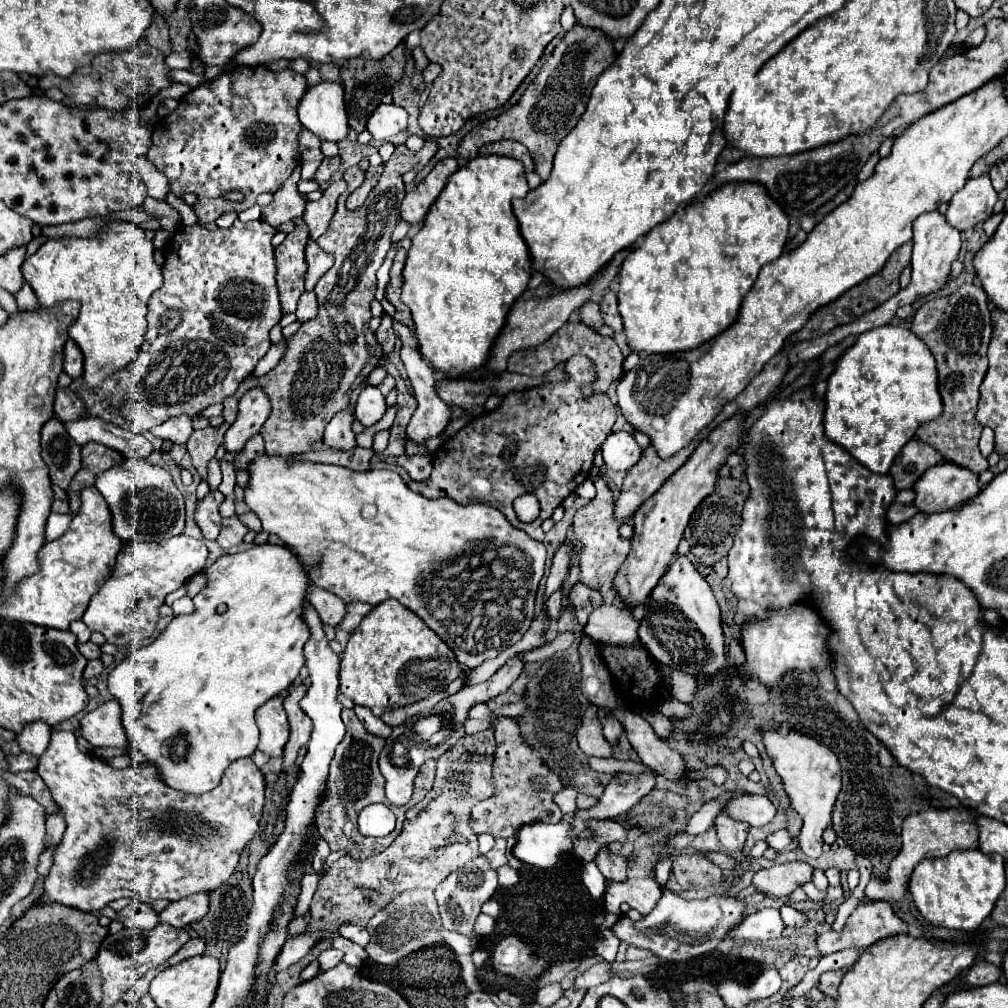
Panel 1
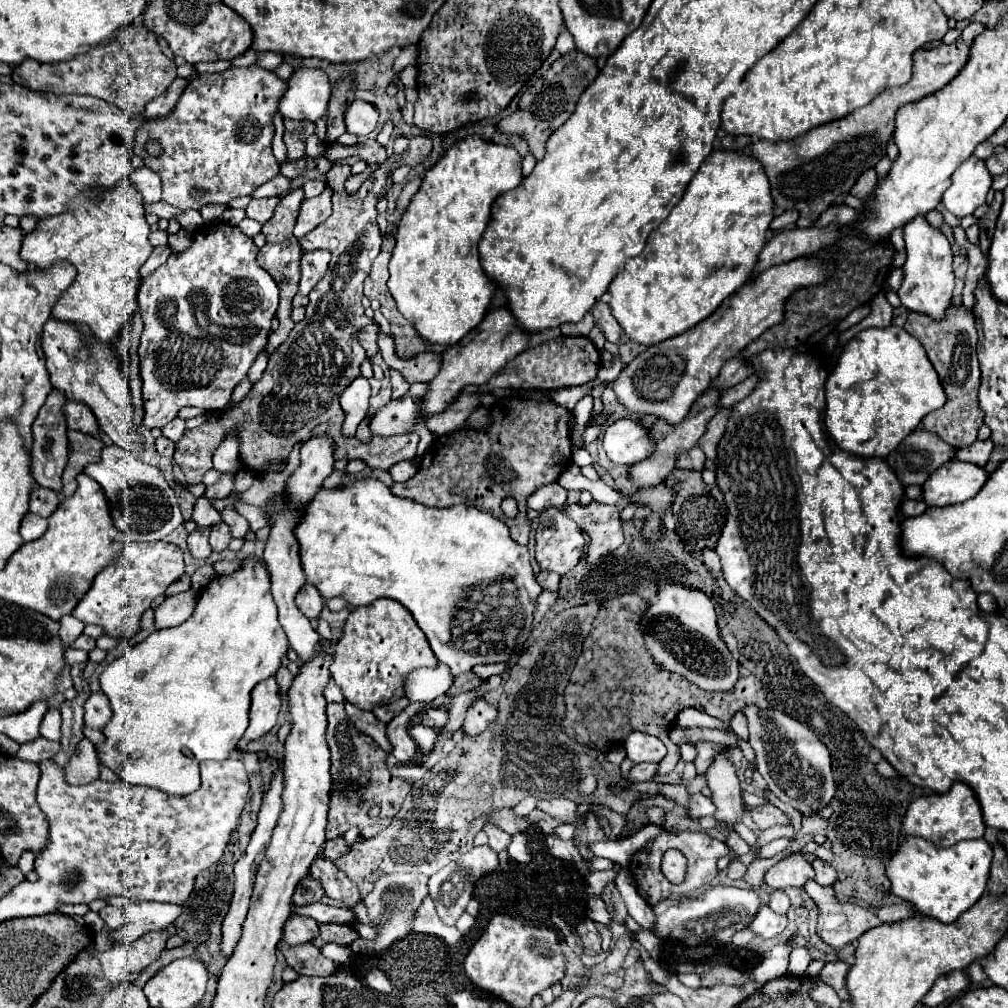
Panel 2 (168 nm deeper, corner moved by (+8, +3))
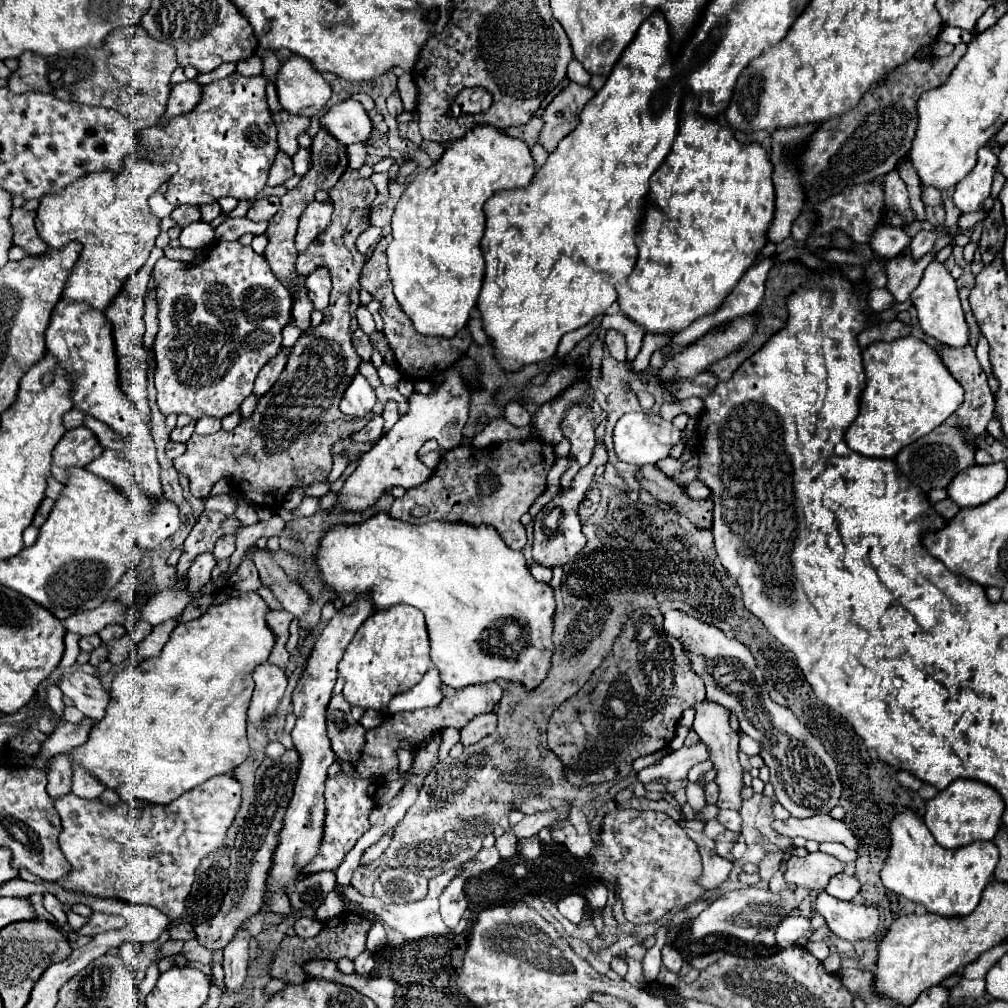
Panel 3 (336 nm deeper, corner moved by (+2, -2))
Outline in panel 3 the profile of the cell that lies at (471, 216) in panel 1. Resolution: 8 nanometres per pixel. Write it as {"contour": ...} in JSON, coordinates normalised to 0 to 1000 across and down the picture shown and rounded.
{"contour":[[[473,125],[457,139],[449,141],[436,161],[424,169],[414,171],[404,183],[404,188],[392,204],[390,240],[384,244],[384,258],[394,300],[408,315],[416,331],[449,335],[457,325],[463,323],[479,282],[479,252],[475,248],[481,228],[479,204],[489,192],[493,192],[493,188],[525,185],[529,173],[531,161],[519,139],[505,137],[489,125]]]}

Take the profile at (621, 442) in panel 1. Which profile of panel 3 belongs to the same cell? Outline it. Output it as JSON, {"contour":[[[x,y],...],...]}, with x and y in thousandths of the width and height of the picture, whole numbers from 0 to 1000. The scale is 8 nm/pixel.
{"contour":[[[626,409],[620,411],[608,429],[608,438],[610,438],[610,450],[616,458],[628,460],[628,462],[640,462],[640,460],[652,460],[656,454],[664,452],[664,446],[678,435],[678,429],[668,425],[666,419],[658,417],[652,411],[642,411],[642,409]]]}

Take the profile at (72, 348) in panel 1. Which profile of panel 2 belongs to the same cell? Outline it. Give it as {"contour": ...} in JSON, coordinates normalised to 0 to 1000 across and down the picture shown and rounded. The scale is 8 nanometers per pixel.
{"contour":[[[51,314],[43,324],[41,344],[47,354],[51,382],[61,388],[64,396],[86,402],[94,410],[100,428],[120,445],[130,449],[140,447],[142,432],[134,420],[134,404],[130,398],[128,380],[110,342],[96,338],[90,328],[78,320],[66,320]]]}

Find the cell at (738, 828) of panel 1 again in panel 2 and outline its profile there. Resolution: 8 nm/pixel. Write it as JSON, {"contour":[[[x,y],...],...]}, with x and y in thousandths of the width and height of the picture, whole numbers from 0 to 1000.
{"contour":[[[711,747],[699,767],[699,773],[707,787],[705,793],[711,799],[709,813],[715,816],[733,814],[739,805],[739,799],[727,755],[719,747]]]}

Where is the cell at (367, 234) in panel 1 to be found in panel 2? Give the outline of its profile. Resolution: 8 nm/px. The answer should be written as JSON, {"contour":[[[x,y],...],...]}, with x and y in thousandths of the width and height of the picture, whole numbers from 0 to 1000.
{"contour":[[[414,134],[406,140],[406,146],[402,152],[398,154],[388,154],[372,172],[368,172],[368,175],[356,186],[354,191],[344,191],[340,182],[342,182],[342,162],[334,162],[328,166],[328,170],[324,172],[324,184],[330,188],[330,211],[328,215],[318,221],[316,225],[313,225],[311,229],[307,229],[303,235],[297,237],[299,241],[299,247],[301,249],[313,249],[313,247],[324,247],[328,249],[328,261],[326,261],[326,267],[322,271],[322,275],[314,281],[314,285],[309,289],[307,293],[307,303],[305,303],[305,313],[301,318],[297,318],[291,328],[287,330],[285,338],[277,344],[277,348],[273,348],[273,352],[267,356],[267,362],[261,370],[261,374],[249,384],[247,392],[233,404],[229,404],[225,410],[219,412],[219,416],[215,418],[215,422],[199,422],[195,426],[189,426],[189,428],[184,428],[184,432],[176,438],[176,443],[174,443],[174,459],[180,463],[180,467],[184,469],[184,475],[186,479],[199,479],[201,471],[211,463],[209,455],[211,455],[211,449],[213,445],[219,441],[219,438],[227,432],[227,430],[233,430],[237,436],[239,436],[239,459],[245,461],[251,469],[259,469],[261,465],[265,465],[267,459],[271,457],[277,457],[277,459],[283,459],[289,445],[293,443],[293,439],[303,439],[311,434],[311,426],[320,420],[320,418],[326,418],[328,420],[328,426],[322,428],[322,432],[326,432],[332,439],[332,457],[336,455],[358,455],[362,457],[365,462],[374,465],[386,465],[388,461],[396,459],[396,457],[406,457],[412,453],[412,447],[414,447],[414,439],[416,439],[416,432],[414,430],[404,430],[404,432],[392,432],[392,434],[370,434],[370,438],[366,441],[360,441],[356,439],[352,434],[343,435],[338,430],[340,422],[340,408],[336,404],[336,392],[342,388],[342,384],[352,376],[356,374],[356,362],[360,360],[362,356],[362,348],[360,344],[356,342],[354,338],[354,330],[358,324],[370,320],[366,314],[362,314],[360,311],[360,303],[358,303],[358,295],[360,295],[360,279],[364,275],[364,269],[368,265],[368,261],[372,259],[372,255],[376,253],[378,249],[378,239],[380,239],[380,233],[372,221],[372,215],[374,215],[374,209],[372,209],[372,201],[374,197],[388,186],[388,170],[392,166],[398,166],[398,164],[406,164],[406,166],[412,166],[416,164],[428,150],[428,138],[424,138],[422,134]]]}

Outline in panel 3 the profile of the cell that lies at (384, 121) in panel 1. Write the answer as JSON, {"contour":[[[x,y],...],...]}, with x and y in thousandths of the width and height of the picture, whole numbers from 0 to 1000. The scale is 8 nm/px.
{"contour":[[[342,99],[338,103],[332,103],[318,117],[318,125],[340,143],[362,141],[370,131],[368,117],[360,103],[354,99]]]}

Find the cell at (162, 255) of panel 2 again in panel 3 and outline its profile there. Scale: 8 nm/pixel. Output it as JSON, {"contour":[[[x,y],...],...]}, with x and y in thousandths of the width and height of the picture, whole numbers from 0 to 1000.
{"contour":[[[154,246],[148,254],[148,258],[130,274],[130,278],[124,282],[120,292],[112,298],[112,302],[104,308],[104,315],[112,323],[112,335],[114,335],[114,349],[118,357],[118,377],[120,385],[132,399],[138,411],[148,413],[148,401],[146,401],[146,359],[144,359],[144,347],[142,347],[142,331],[144,331],[144,321],[142,321],[142,312],[144,312],[144,292],[148,290],[150,282],[150,270],[154,260],[162,254],[160,246]]]}

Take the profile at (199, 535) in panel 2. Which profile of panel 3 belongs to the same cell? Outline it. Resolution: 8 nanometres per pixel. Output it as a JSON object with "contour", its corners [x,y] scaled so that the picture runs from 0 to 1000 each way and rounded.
{"contour":[[[201,548],[199,552],[195,552],[195,556],[191,556],[191,560],[188,562],[188,567],[186,567],[189,587],[195,587],[201,579],[205,579],[209,575],[209,567],[211,567],[213,560],[215,560],[215,556],[209,548]]]}

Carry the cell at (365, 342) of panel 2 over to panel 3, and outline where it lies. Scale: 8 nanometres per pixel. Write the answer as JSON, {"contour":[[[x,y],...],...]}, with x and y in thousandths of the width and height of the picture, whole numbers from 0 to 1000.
{"contour":[[[352,327],[352,331],[350,331],[350,341],[352,341],[352,345],[354,345],[354,351],[356,351],[362,359],[366,359],[366,357],[368,357],[368,351],[370,351],[370,343],[368,343],[366,333],[364,333],[360,327]]]}

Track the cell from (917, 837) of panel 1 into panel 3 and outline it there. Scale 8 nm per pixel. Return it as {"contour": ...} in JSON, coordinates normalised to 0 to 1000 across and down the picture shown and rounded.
{"contour":[[[947,774],[943,780],[934,784],[918,802],[918,819],[924,823],[928,833],[941,843],[953,841],[953,837],[965,837],[969,833],[985,833],[993,817],[995,794],[989,784],[967,774]]]}

